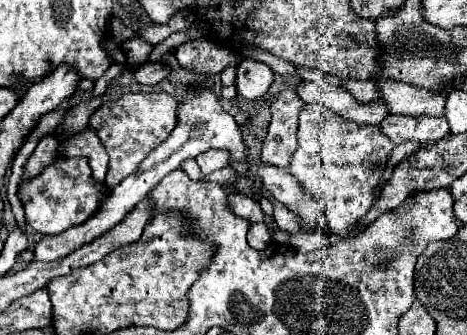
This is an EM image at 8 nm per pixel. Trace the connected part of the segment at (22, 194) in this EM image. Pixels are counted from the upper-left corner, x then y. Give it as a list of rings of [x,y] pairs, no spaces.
[[[57,157],[46,165],[34,179],[18,185],[18,199],[26,211],[26,223],[42,235],[58,235],[74,225],[84,223],[106,197],[102,185],[92,179],[91,168],[85,157]]]

